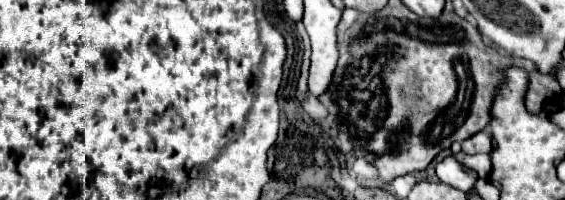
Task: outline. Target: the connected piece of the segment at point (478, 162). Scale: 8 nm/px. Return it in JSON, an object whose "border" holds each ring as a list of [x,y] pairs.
{"border":[[[455,154],[455,158],[465,164],[467,168],[475,170],[481,178],[487,178],[489,176],[489,170],[491,170],[491,162],[489,162],[489,156],[487,154],[477,154],[477,156],[465,156],[465,154]]]}

